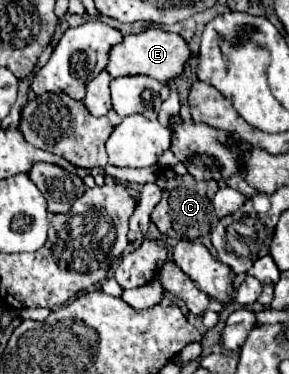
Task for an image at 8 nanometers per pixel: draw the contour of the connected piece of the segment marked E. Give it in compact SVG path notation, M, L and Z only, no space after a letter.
M149 28L141 34L129 34L129 36L125 36L125 40L121 44L113 46L113 50L109 54L107 72L113 78L143 74L143 76L155 78L161 84L165 84L171 78L181 76L189 58L191 58L191 48L189 48L189 44L185 42L183 36L179 36L175 32L161 30L161 28Z

